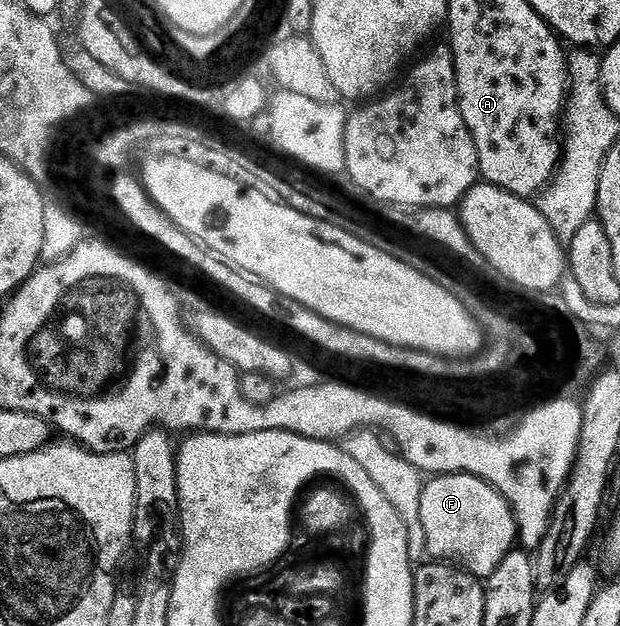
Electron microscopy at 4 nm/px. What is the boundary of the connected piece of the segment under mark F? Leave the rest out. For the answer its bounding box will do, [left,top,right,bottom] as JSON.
[421,475,517,581]

